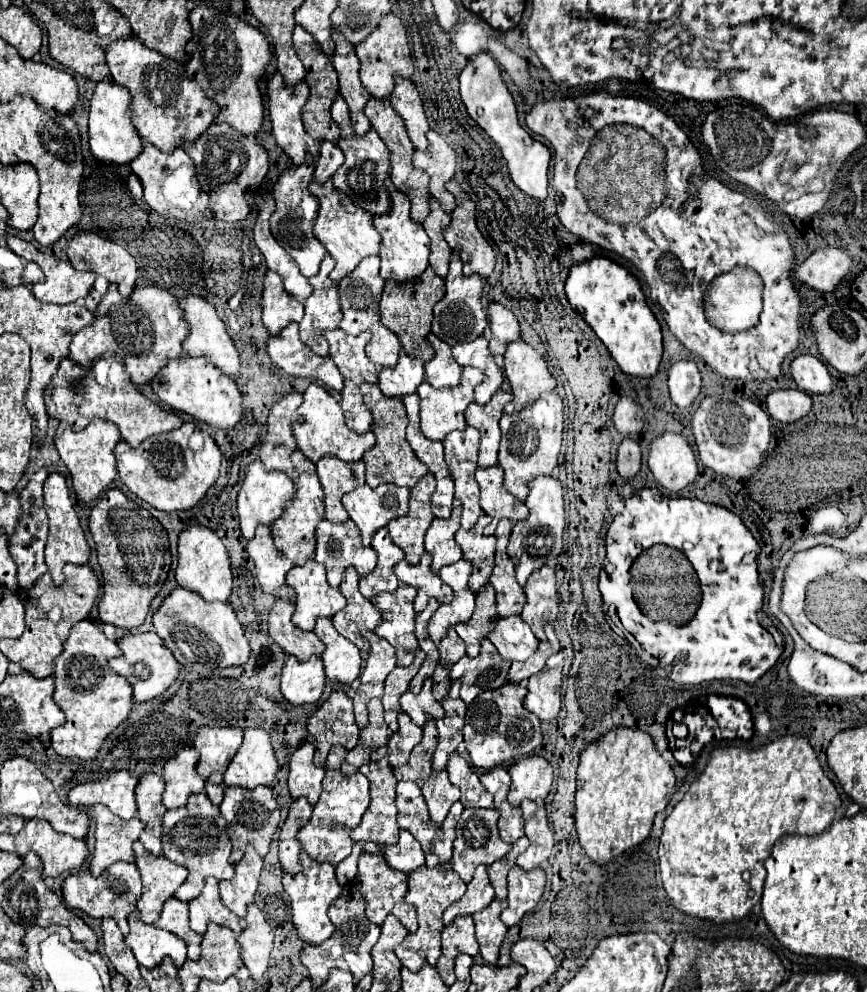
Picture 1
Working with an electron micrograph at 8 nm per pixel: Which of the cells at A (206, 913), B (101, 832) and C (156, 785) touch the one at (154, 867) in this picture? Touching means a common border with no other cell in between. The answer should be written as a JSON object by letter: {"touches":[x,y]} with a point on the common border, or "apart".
{"A":"apart","B":{"touches":[133,850]},"C":{"touches":[148,849]}}

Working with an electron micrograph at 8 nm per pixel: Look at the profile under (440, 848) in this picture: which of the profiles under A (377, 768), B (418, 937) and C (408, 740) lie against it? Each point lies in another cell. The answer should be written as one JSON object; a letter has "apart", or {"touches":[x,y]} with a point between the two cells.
{"A":{"touches":[396,807]},"B":{"touches":[436,866]},"C":"apart"}

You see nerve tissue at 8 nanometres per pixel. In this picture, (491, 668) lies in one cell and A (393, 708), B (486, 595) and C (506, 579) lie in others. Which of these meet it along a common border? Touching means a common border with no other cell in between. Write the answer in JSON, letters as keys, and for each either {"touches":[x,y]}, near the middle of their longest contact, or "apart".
{"A":"apart","B":{"touches":[479,648]},"C":"apart"}

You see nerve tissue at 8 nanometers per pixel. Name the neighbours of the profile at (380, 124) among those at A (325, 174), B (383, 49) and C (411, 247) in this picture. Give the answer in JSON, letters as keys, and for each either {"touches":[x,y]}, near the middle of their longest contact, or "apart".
{"A":"apart","B":{"touches":[379,97]},"C":{"touches":[407,197]}}

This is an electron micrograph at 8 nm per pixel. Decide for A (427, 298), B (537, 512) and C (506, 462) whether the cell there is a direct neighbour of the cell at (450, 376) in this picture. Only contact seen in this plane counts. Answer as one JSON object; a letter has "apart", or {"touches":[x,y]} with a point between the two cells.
{"A":{"touches":[431,347]},"B":"apart","C":"apart"}

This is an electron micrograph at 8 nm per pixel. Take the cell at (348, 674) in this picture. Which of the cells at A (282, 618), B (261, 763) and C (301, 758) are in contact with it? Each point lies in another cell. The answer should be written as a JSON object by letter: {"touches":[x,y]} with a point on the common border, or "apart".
{"A":{"touches":[320,640]},"B":"apart","C":"apart"}

